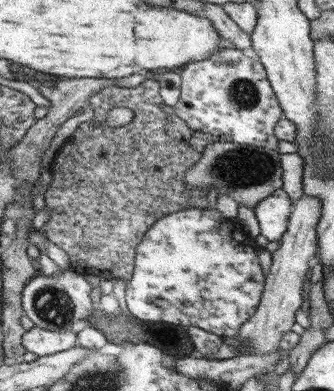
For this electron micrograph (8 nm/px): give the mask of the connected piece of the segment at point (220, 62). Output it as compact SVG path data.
M227 47L213 59L187 63L177 72L179 96L172 110L192 135L276 151L278 139L273 128L282 118L281 106L258 61L246 58L240 49Z

